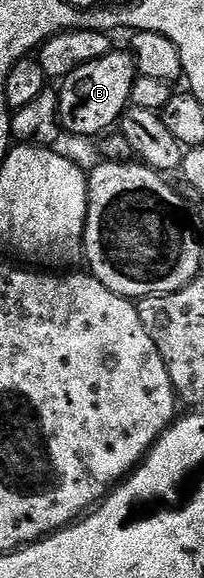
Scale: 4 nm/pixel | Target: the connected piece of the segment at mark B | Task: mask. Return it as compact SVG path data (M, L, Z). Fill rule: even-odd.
M114 49L95 61L87 61L87 65L79 65L79 69L59 83L57 100L62 128L68 134L70 131L73 135L96 137L104 136L110 129L116 128L130 106L129 94L137 76L137 66L128 50Z

